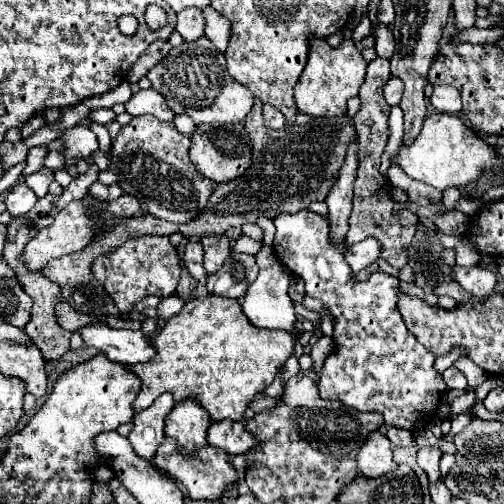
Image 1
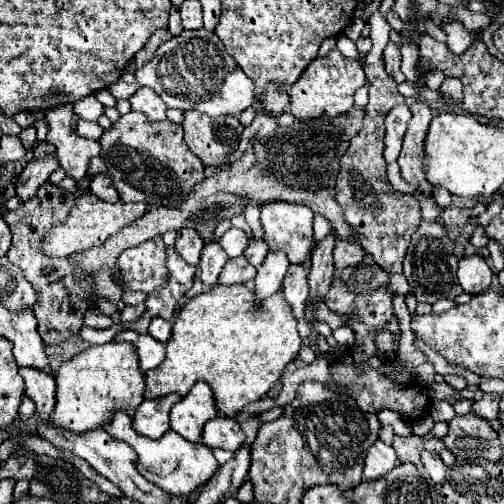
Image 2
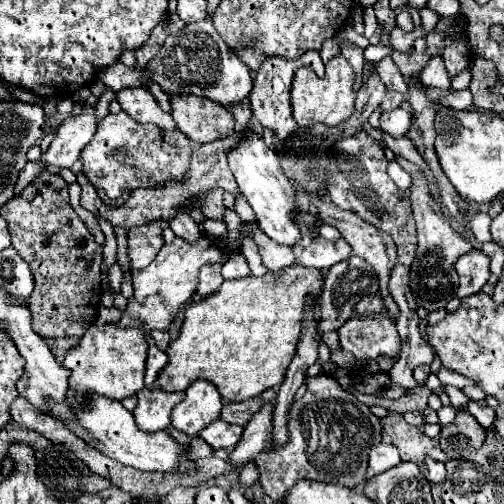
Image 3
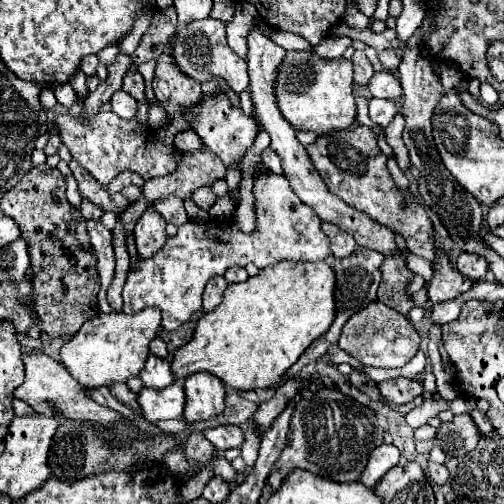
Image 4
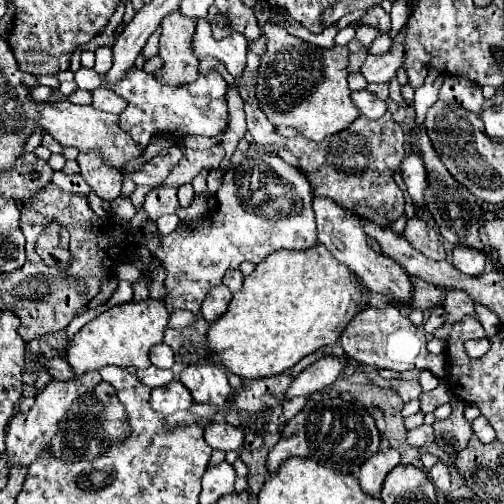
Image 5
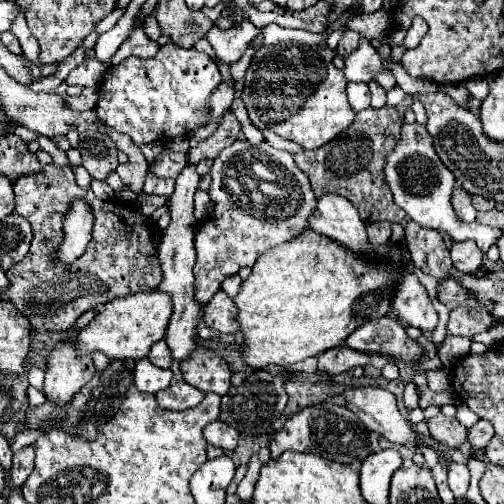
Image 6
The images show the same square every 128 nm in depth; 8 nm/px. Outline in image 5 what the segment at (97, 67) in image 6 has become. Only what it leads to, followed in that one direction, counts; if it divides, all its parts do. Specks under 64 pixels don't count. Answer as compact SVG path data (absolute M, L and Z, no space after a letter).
M80 68L76 72L76 84L82 90L96 90L98 86L102 86L102 76L96 70L88 70L88 68Z

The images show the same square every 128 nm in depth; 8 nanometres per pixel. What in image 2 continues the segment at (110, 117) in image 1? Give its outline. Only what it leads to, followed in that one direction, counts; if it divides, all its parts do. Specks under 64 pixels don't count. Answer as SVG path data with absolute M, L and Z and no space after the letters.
M88 96L88 100L80 100L80 104L74 104L74 114L82 120L96 122L104 114L104 106L94 96Z

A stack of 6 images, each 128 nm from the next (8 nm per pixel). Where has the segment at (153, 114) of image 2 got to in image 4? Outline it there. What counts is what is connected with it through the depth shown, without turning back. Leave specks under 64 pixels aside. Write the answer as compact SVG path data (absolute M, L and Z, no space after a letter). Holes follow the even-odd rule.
M116 90L110 102L112 102L112 110L114 110L120 118L124 118L124 120L132 120L132 118L136 118L138 102L136 102L134 96L130 96L128 92ZM192 130L180 131L176 134L174 146L180 152L188 153L203 146L201 138Z

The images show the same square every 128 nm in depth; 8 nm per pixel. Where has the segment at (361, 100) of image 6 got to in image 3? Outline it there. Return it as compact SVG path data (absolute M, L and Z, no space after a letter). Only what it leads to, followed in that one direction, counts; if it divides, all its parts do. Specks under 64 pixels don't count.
M396 108L392 112L382 112L380 116L382 130L392 138L402 138L408 132L410 124L412 124L412 114L402 108Z

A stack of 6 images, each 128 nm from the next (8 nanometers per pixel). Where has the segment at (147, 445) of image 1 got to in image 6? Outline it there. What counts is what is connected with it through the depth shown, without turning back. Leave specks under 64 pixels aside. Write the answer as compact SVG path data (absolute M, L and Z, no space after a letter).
M178 382L172 384L168 388L164 388L162 392L156 394L158 406L166 408L166 410L186 410L186 408L194 408L196 404L200 404L204 398L204 394L198 388L192 388L186 382Z

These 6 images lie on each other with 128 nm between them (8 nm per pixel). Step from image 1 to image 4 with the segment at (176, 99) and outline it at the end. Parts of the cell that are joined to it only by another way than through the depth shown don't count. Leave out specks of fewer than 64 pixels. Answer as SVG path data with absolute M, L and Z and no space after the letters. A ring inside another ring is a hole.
M204 18L204 20L194 20L192 24L186 24L184 28L178 28L178 32L172 38L172 58L174 58L174 64L178 66L180 72L184 72L186 76L194 78L200 84L214 80L214 78L220 78L236 94L242 94L248 88L246 60L242 60L226 44L224 22L220 22L220 20ZM112 44L104 48L104 52L98 54L98 60L100 60L104 66L110 66L110 64L114 64L114 60L116 60L116 56L119 52L119 44Z

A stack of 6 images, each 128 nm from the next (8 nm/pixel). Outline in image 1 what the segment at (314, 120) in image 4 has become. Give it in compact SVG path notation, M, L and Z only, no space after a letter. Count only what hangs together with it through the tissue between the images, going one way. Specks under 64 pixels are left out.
M312 34L308 42L308 62L294 88L296 106L302 114L308 116L344 116L346 102L358 96L358 88L364 82L368 62L362 58L362 52L350 38L346 38L336 48L332 48L324 38L318 38L316 34Z

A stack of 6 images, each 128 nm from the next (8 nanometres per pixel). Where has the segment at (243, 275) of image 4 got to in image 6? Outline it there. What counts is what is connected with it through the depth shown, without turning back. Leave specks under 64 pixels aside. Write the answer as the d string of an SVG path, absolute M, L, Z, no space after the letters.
M234 274L234 276L228 276L228 278L222 282L222 290L224 290L230 298L234 298L234 296L238 294L238 290L240 290L240 284L242 284L240 276Z

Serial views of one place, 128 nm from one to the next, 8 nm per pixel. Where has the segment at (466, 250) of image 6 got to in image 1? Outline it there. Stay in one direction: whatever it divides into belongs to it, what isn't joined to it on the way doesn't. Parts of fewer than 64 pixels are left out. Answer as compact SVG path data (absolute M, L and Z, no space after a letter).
M456 266L456 280L476 298L488 298L496 286L496 274L484 266Z

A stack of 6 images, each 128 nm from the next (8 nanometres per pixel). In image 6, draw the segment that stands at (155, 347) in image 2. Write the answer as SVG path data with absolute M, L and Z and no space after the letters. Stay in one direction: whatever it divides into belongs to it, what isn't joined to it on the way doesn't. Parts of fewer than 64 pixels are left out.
M148 358L144 360L136 360L136 370L134 370L134 384L142 390L142 392L150 392L156 394L162 388L168 388L172 380L172 370L162 370L158 366L154 366Z

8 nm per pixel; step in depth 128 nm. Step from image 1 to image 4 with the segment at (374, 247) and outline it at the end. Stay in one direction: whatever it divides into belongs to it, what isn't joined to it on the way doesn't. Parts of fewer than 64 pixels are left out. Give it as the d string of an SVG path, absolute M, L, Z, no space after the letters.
M268 174L260 184L254 184L254 198L256 200L256 212L258 212L258 226L252 236L244 232L236 232L232 228L232 222L222 222L222 224L184 224L178 228L178 234L168 238L166 244L160 248L160 252L148 260L140 260L134 270L128 272L128 280L122 292L124 298L124 314L136 314L148 306L156 306L162 312L162 328L164 330L176 330L180 324L190 320L192 314L202 310L202 290L206 282L214 274L224 274L230 266L246 266L246 264L256 264L258 268L272 266L276 262L288 260L288 262L318 262L318 260L328 260L332 256L332 250L328 246L328 236L321 230L322 220L312 208L306 208L304 202L292 192L286 176L278 174Z

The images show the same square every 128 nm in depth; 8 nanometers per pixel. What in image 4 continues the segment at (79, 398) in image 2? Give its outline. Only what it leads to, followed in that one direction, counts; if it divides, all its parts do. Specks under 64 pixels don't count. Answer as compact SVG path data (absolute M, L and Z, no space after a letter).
M144 308L144 312L138 312L136 316L124 316L122 312L102 312L88 320L80 332L62 346L62 364L68 368L72 378L88 388L126 382L130 376L138 376L144 368L148 358L148 344L156 338L158 328L160 312L156 312L156 308Z

